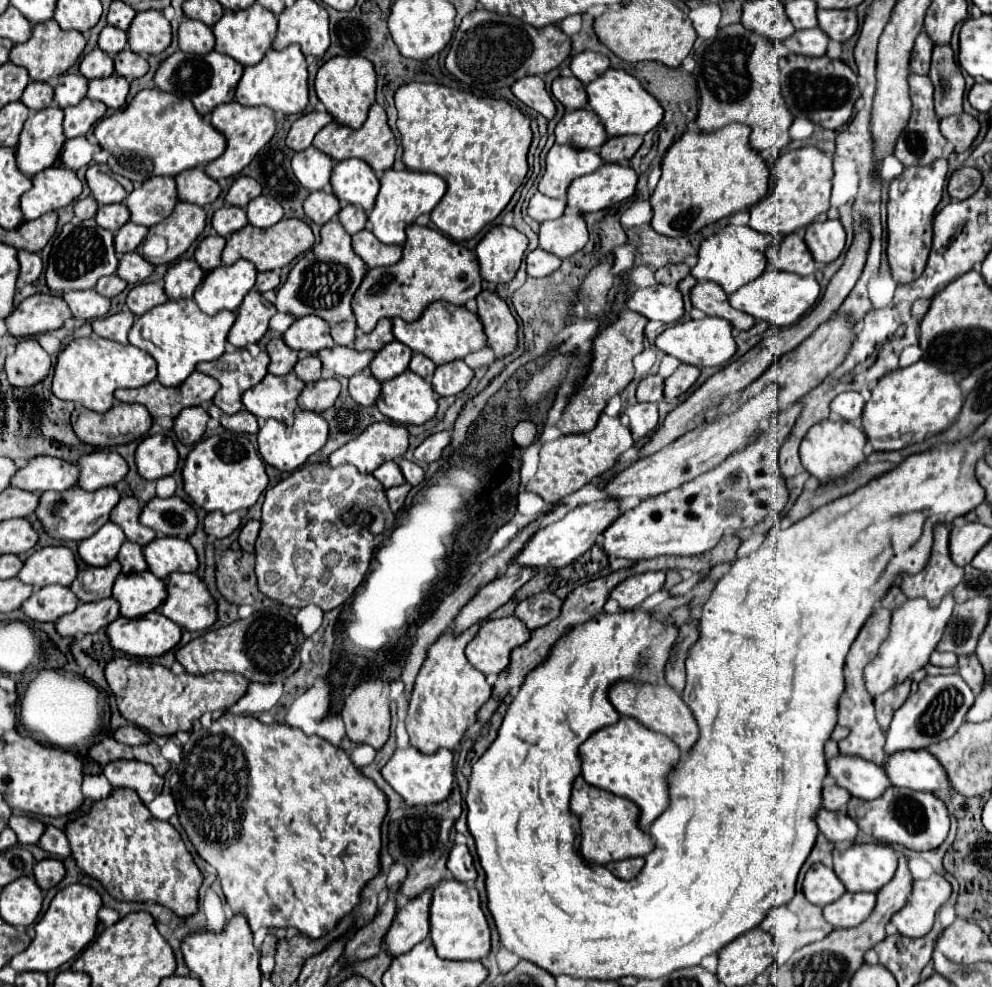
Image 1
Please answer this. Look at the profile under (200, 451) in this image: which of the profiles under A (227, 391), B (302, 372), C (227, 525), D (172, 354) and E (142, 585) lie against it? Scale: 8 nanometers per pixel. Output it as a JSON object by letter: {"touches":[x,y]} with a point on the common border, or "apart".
{"A":"apart","B":"apart","C":{"touches":[226,513]},"D":"apart","E":"apart"}

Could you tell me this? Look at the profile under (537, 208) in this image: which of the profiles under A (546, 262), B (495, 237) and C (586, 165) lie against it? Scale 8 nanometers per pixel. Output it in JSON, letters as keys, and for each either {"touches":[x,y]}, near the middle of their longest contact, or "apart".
{"A":"apart","B":"apart","C":{"touches":[550,196]}}

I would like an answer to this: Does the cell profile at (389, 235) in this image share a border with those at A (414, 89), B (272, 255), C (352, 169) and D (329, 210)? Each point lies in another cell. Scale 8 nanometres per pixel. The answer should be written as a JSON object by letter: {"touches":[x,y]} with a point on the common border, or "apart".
{"A":{"touches":[436,175]},"B":"apart","C":{"touches":[376,194]},"D":"apart"}

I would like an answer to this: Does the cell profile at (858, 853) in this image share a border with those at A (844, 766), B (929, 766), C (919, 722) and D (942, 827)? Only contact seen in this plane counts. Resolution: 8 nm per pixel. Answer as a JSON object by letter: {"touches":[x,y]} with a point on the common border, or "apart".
{"A":"apart","B":"apart","C":"apart","D":{"touches":[882,842]}}

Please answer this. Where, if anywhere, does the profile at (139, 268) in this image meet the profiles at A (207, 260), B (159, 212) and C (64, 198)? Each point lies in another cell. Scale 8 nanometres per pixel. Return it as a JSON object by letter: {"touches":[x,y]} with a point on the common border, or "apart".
{"A":"apart","B":"apart","C":"apart"}

